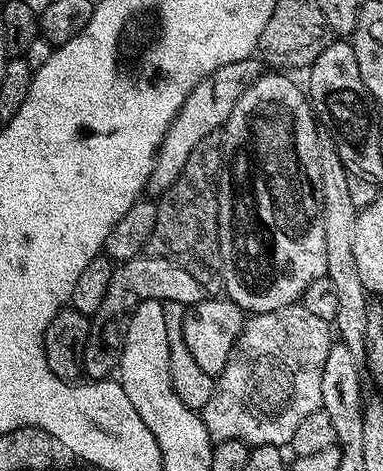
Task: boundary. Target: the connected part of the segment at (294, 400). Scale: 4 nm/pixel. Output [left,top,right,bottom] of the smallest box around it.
[201,305,332,448]

